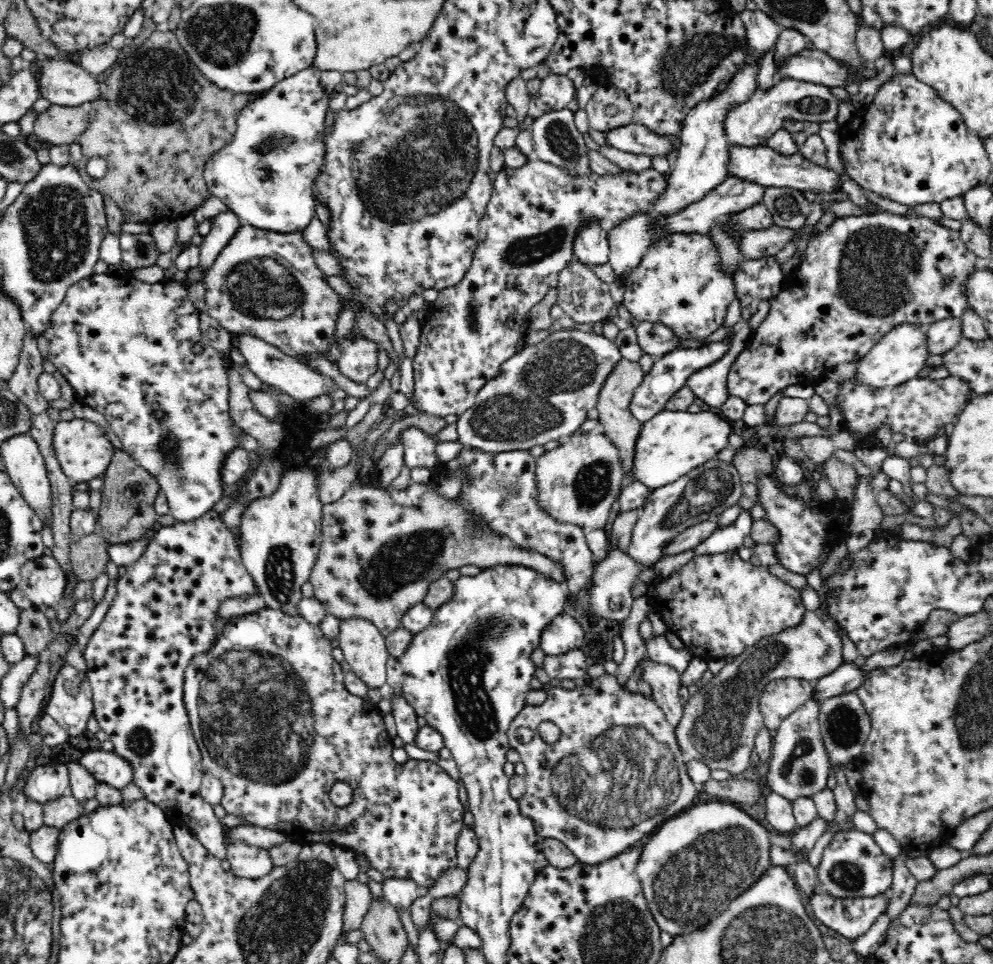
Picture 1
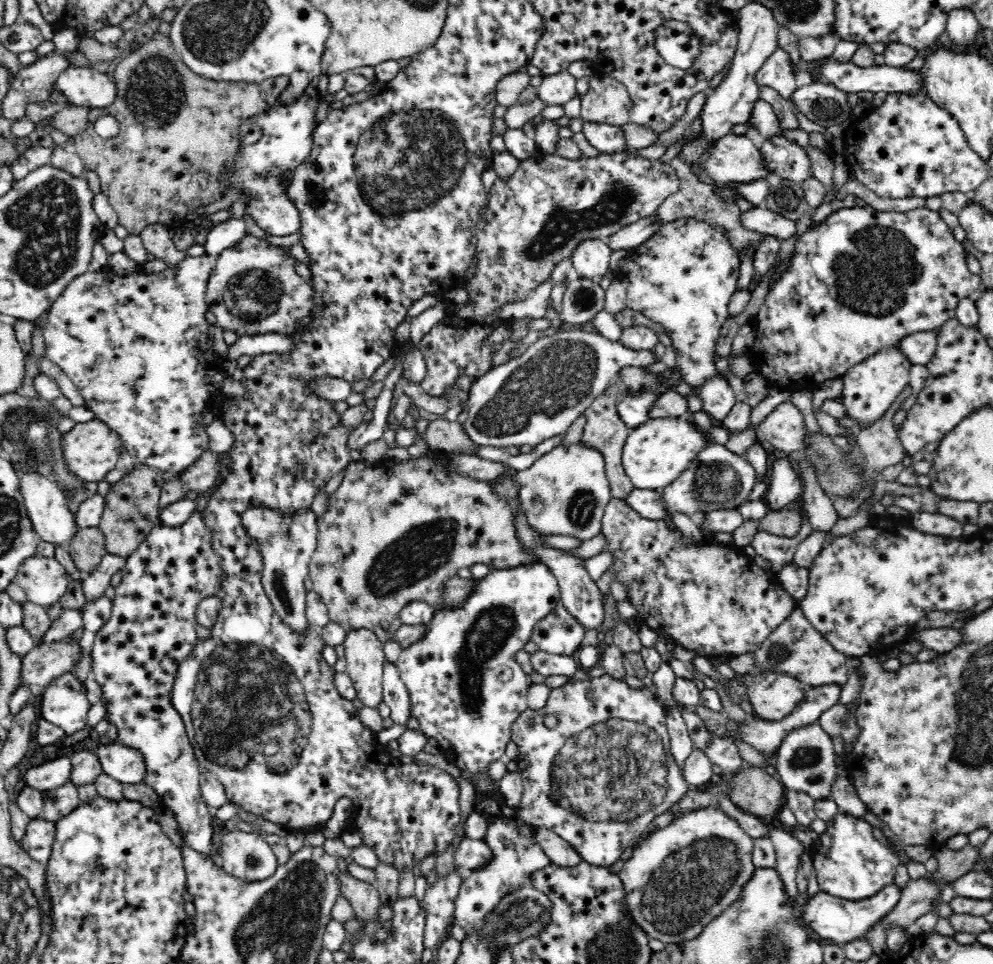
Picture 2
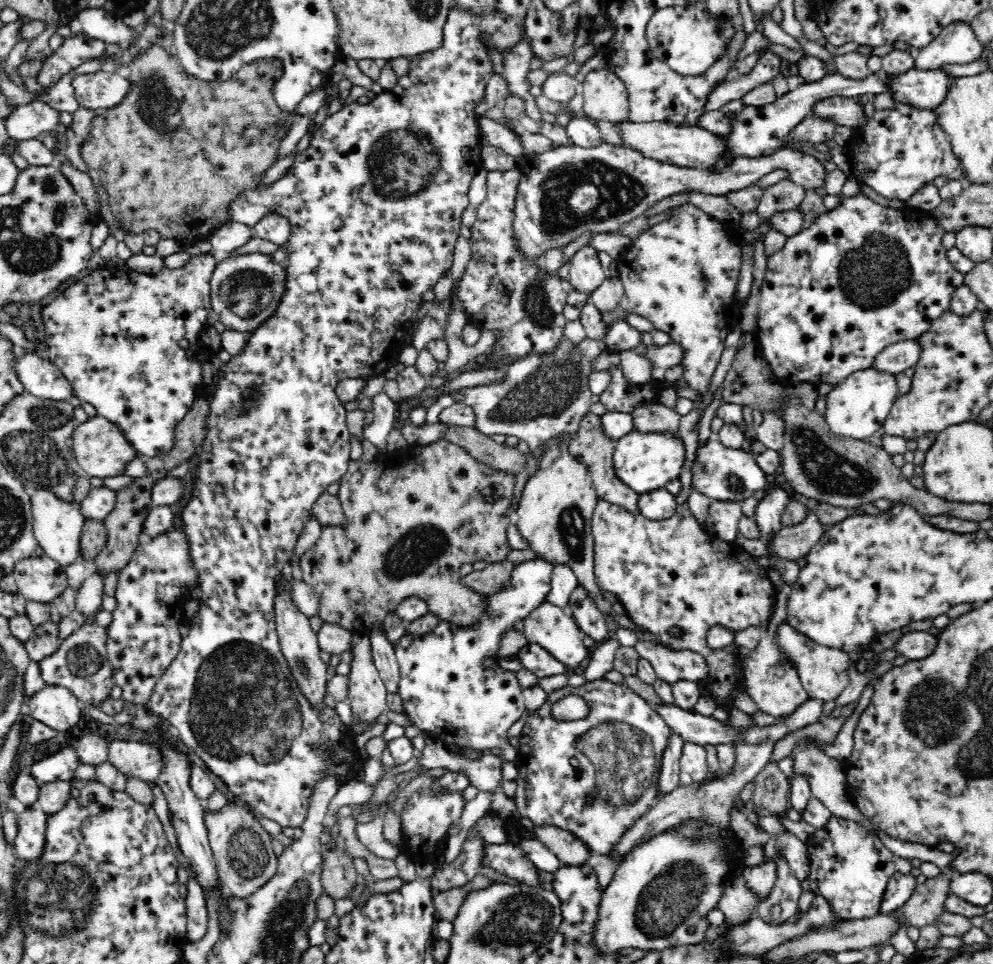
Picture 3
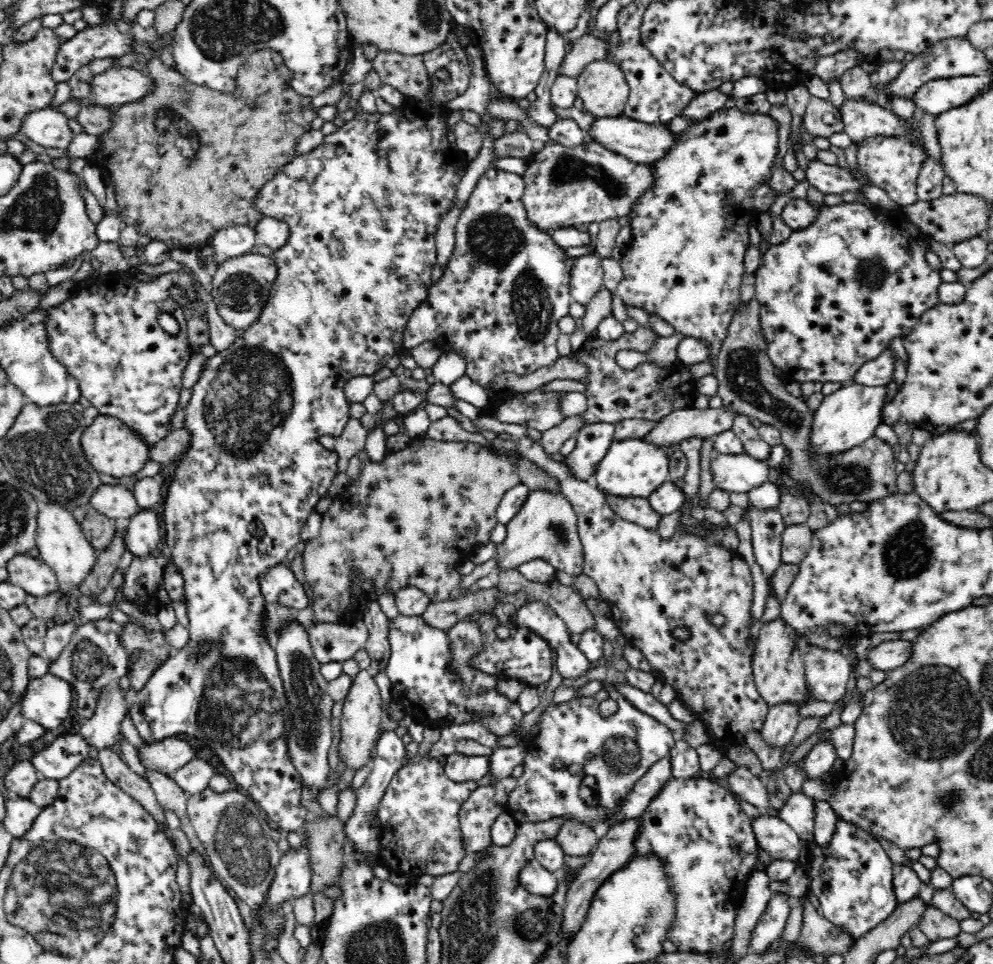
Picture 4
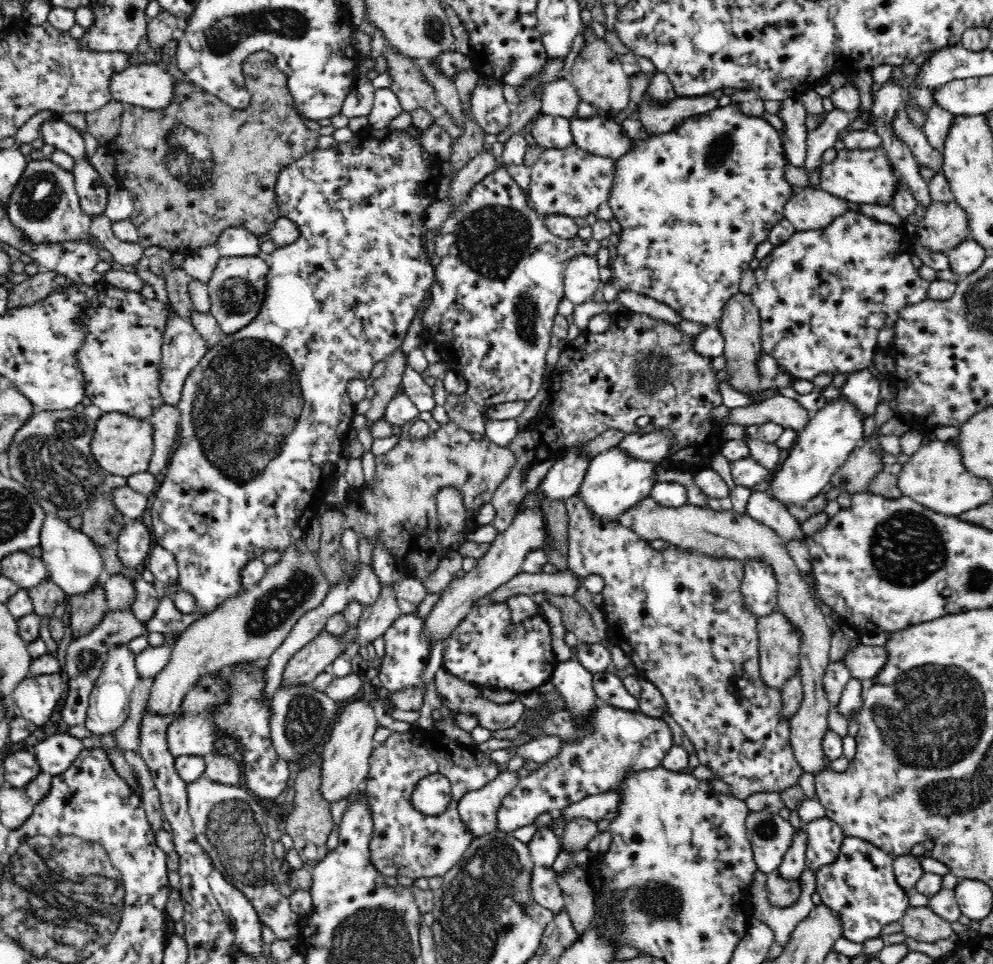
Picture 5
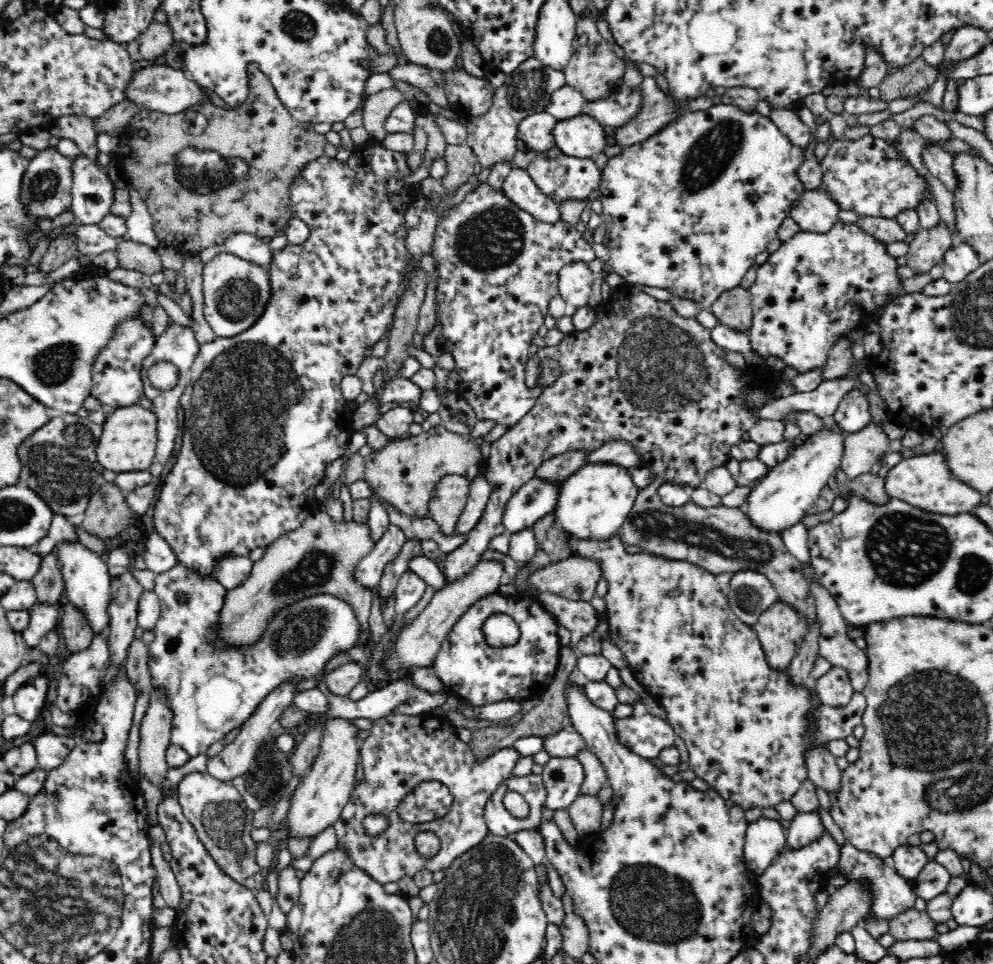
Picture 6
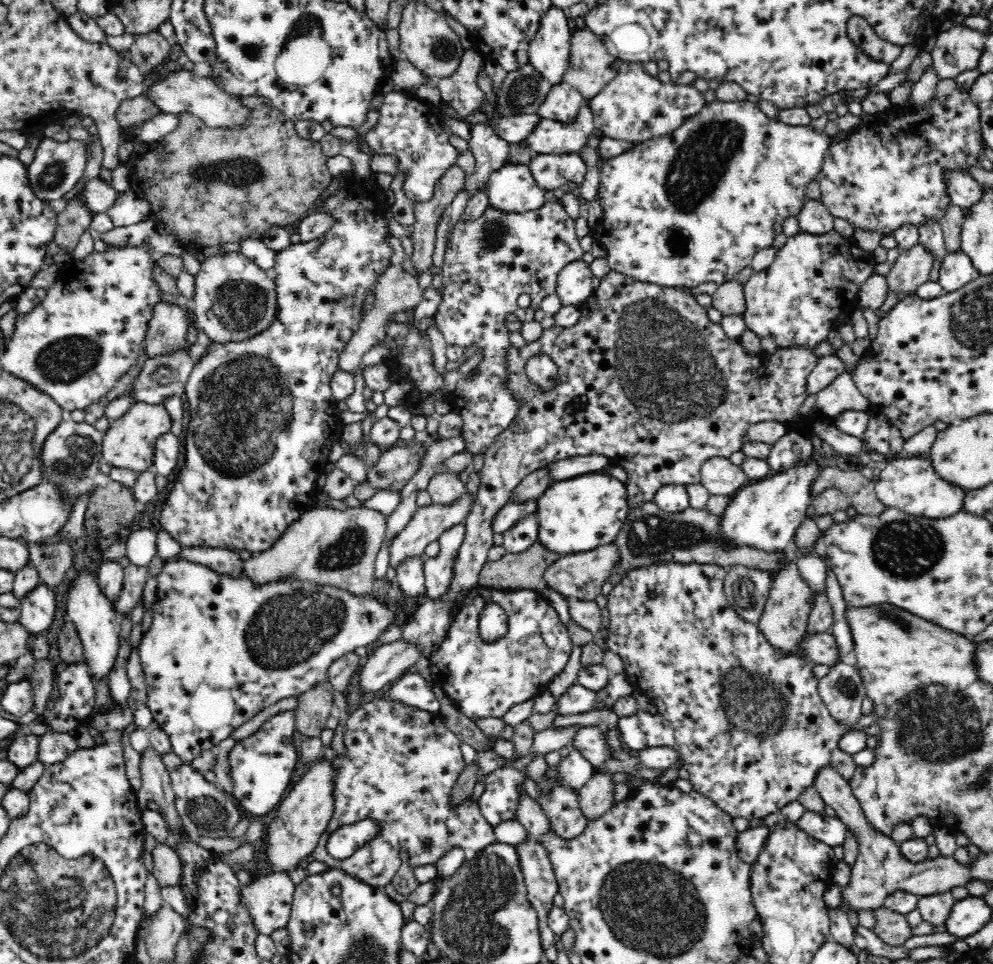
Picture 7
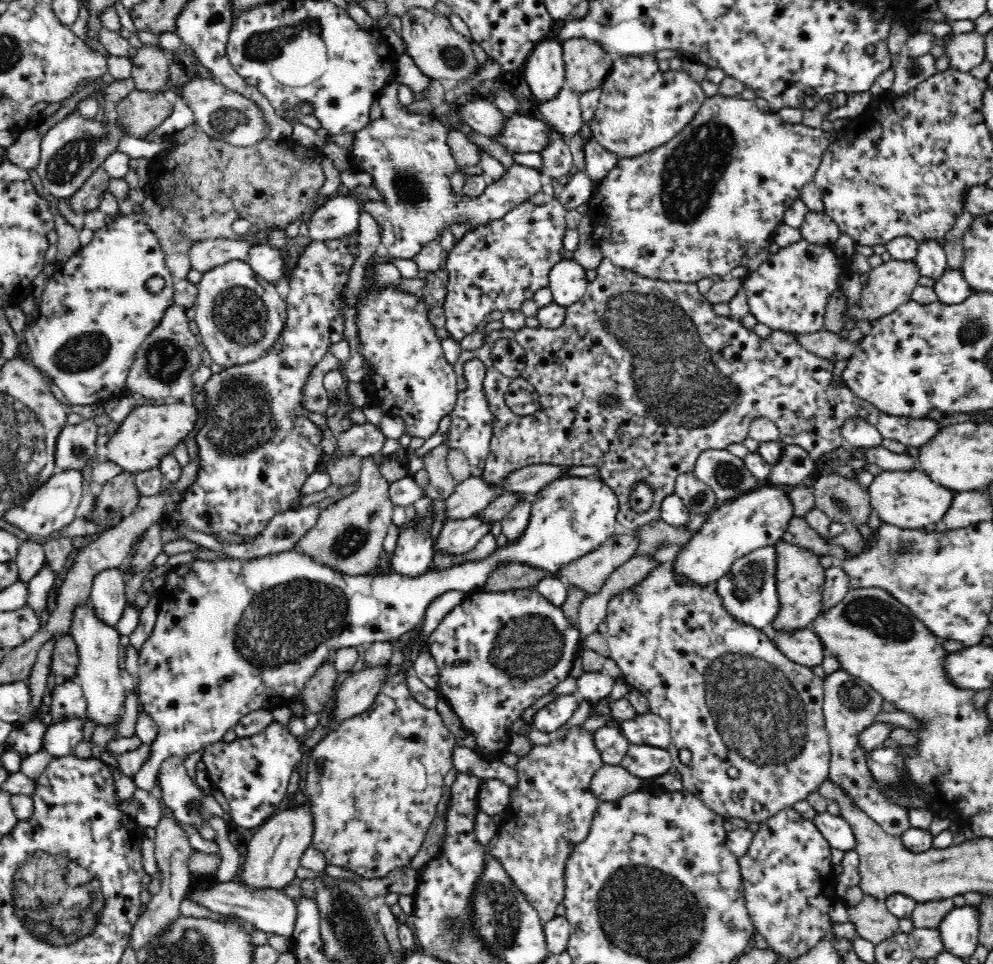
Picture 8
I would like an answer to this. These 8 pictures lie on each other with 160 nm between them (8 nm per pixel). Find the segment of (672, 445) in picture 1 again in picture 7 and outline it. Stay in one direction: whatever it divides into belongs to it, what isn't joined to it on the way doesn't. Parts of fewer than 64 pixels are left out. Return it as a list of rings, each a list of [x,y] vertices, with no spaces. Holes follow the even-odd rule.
[[[599,471],[552,482],[536,500],[536,543],[560,556],[588,552],[615,542],[628,514],[626,487]]]

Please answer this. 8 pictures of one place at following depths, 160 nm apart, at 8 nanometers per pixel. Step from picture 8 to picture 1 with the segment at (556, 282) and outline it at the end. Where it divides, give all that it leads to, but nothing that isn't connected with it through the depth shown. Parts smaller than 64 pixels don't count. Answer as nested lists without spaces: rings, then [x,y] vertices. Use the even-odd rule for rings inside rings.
[[[588,224],[575,236],[572,253],[590,270],[604,265],[609,262],[608,236],[601,224]]]

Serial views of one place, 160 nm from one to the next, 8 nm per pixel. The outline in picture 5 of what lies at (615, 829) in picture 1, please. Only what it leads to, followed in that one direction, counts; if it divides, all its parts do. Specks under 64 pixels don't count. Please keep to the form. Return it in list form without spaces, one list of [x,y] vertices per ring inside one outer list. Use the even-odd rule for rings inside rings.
[[[602,704],[590,718],[589,731],[580,729],[577,735],[578,742],[564,741],[562,754],[557,760],[521,778],[500,800],[496,816],[498,830],[513,833],[522,826],[533,824],[541,813],[560,812],[588,795],[613,790],[628,772],[658,767],[674,745],[672,731],[660,717],[648,717]]]

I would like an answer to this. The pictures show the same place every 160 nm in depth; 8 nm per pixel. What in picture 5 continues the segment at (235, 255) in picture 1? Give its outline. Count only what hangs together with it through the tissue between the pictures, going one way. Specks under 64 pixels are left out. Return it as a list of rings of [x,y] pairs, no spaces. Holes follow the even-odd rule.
[[[261,256],[222,257],[218,262],[207,289],[211,300],[209,313],[224,336],[240,331],[255,319],[266,296],[268,272],[268,264]]]

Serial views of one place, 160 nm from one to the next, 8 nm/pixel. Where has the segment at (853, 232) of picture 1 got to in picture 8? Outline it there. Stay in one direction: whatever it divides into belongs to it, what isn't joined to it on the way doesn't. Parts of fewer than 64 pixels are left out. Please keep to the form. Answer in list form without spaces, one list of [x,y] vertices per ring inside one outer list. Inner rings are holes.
[[[800,240],[777,253],[770,254],[754,272],[743,280],[743,289],[748,297],[750,312],[769,326],[772,331],[811,334],[824,330],[824,308],[828,296],[839,288],[843,269],[849,267],[848,258],[837,256],[832,245],[809,244]]]

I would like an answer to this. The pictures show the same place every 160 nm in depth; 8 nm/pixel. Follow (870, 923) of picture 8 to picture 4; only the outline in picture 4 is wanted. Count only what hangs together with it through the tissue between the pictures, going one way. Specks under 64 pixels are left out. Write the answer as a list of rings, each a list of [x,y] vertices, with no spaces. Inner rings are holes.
[[[928,906],[916,927],[920,929],[930,942],[936,942],[937,940],[944,940],[944,938],[955,938],[960,934],[959,920],[946,916],[944,912],[938,910],[934,906]]]

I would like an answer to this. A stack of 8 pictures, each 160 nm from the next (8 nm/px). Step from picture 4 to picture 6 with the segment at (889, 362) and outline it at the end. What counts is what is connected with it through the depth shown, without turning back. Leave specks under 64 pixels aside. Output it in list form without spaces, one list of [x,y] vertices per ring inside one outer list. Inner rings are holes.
[[[852,389],[840,402],[831,422],[845,434],[855,433],[872,421],[868,400],[857,389]]]

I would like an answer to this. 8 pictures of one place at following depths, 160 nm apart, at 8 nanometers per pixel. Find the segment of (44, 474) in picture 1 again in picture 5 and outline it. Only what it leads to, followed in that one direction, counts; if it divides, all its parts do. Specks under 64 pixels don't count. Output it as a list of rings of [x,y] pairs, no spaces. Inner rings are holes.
[[[47,515],[40,533],[40,545],[43,550],[41,559],[47,566],[48,576],[66,595],[83,595],[96,587],[102,587],[106,576],[104,561],[98,552],[98,545],[81,530],[72,529],[60,517]]]

